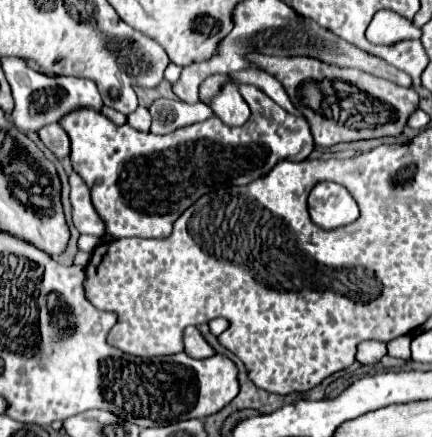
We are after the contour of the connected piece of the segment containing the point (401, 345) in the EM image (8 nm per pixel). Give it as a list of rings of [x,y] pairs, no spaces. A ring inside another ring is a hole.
[[[400,336],[396,340],[390,340],[388,342],[388,356],[400,358],[404,362],[410,362],[410,338],[408,336]]]

